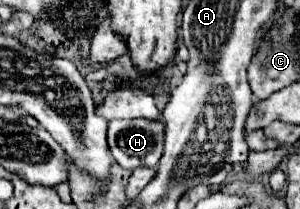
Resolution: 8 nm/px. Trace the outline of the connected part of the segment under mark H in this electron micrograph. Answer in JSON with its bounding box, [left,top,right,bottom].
[107,118,165,170]

